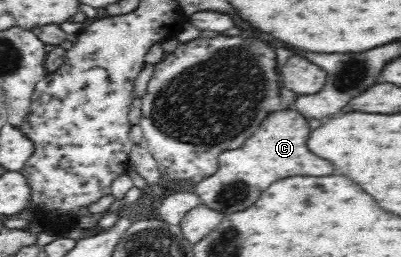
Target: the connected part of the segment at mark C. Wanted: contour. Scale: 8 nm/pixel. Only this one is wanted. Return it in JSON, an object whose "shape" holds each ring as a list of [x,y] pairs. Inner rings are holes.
{"shape":[[[275,111],[263,121],[263,125],[259,125],[259,131],[245,143],[243,149],[219,155],[219,171],[197,183],[192,191],[199,196],[203,206],[229,215],[253,205],[257,197],[277,179],[293,175],[331,175],[333,165],[307,149],[309,133],[309,123],[299,111]]]}

